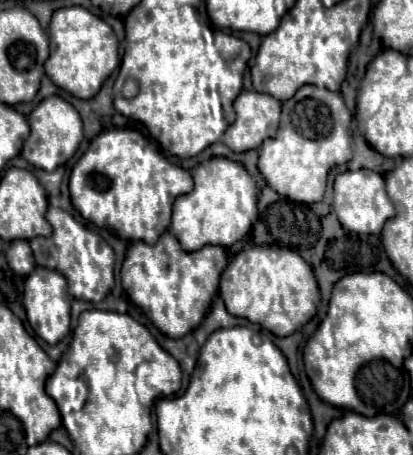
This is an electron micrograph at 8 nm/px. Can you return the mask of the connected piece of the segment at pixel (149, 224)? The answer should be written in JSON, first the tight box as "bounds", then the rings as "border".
{"bounds":[70,128,192,244],"border":[[[109,128],[100,132],[76,162],[70,174],[70,198],[80,216],[98,228],[110,228],[124,240],[154,244],[162,232],[170,226],[172,202],[178,194],[188,194],[192,190],[192,176],[184,168],[172,164],[164,154],[150,144],[138,130]]]}

